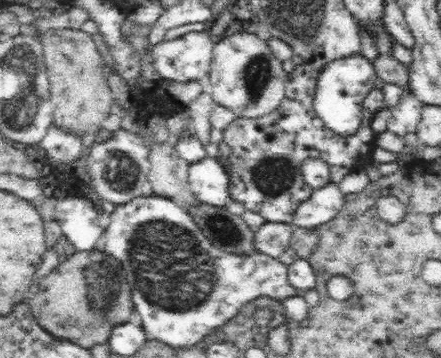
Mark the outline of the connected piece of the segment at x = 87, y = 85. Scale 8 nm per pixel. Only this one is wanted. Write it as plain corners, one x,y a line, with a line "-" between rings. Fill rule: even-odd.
63,28
43,31
39,35
43,42
44,65
49,81
49,101
53,105
53,123
67,135
83,137
96,130
99,123
111,112
113,101
108,80
100,73
101,57
92,36
81,30

